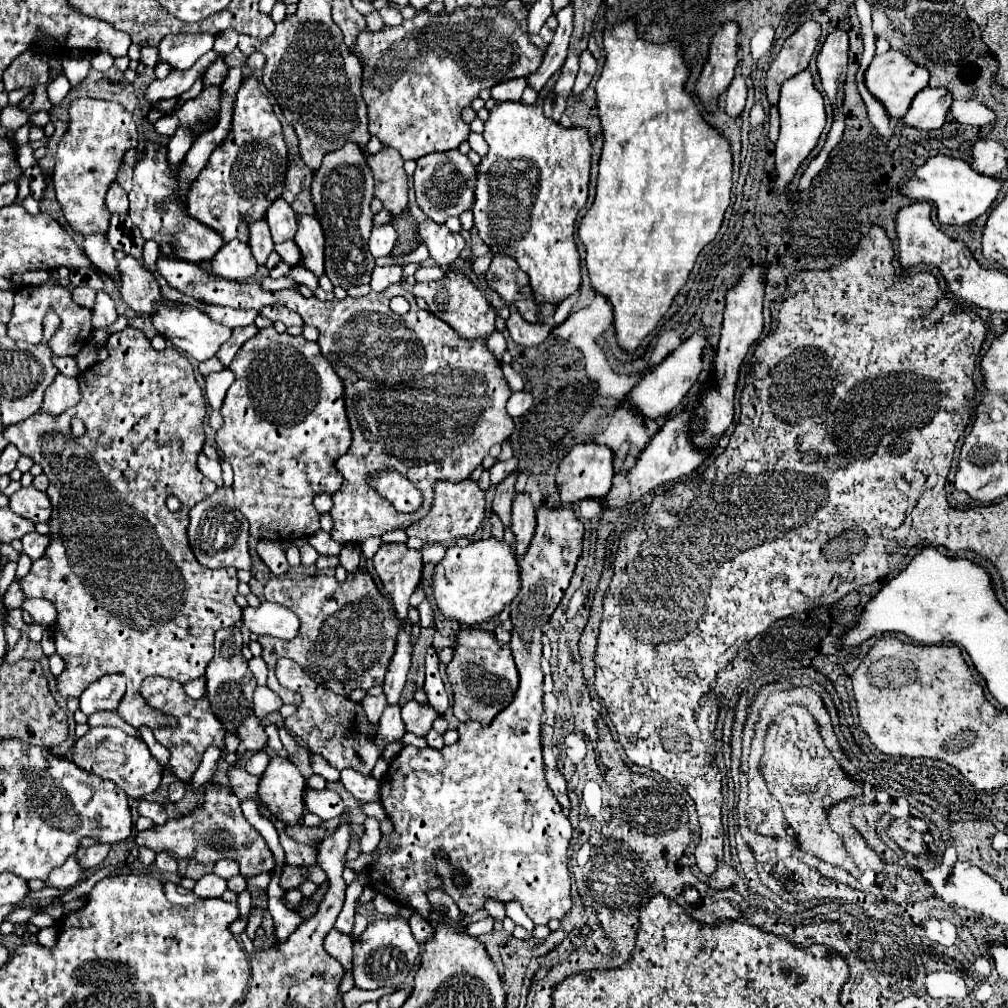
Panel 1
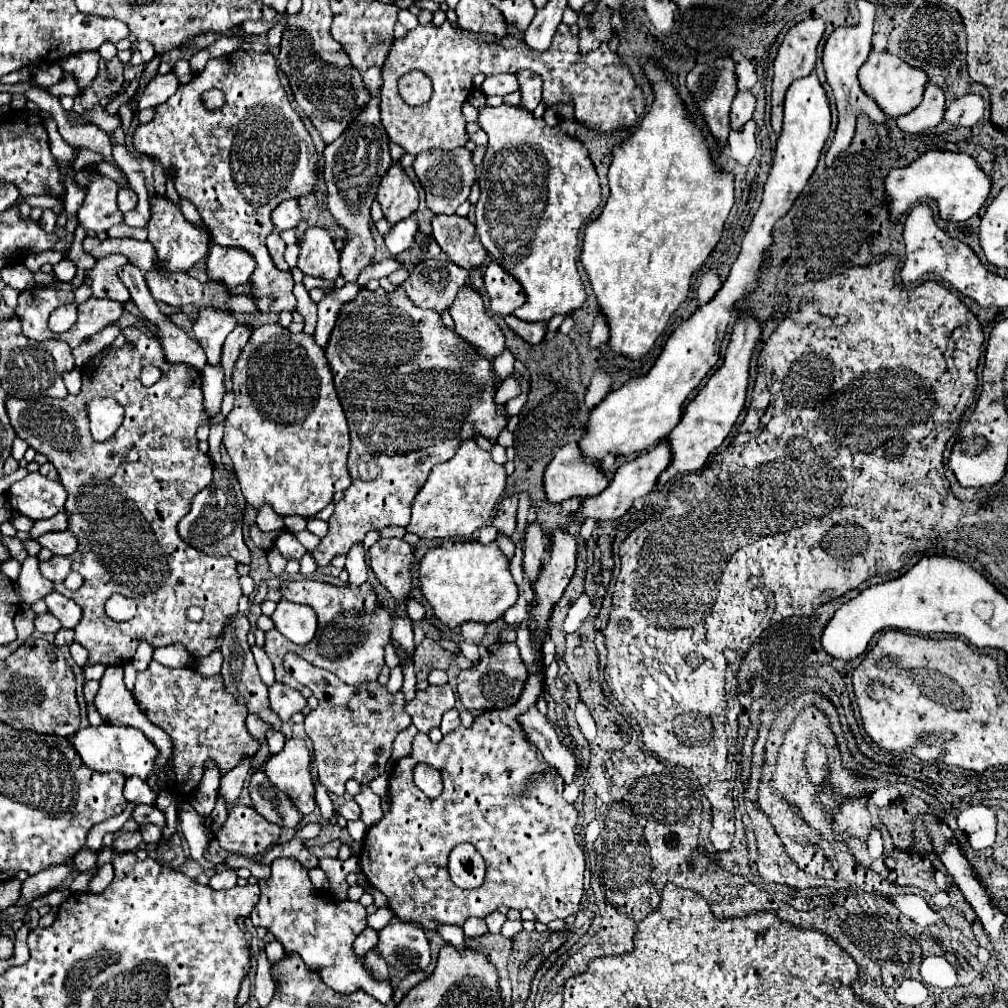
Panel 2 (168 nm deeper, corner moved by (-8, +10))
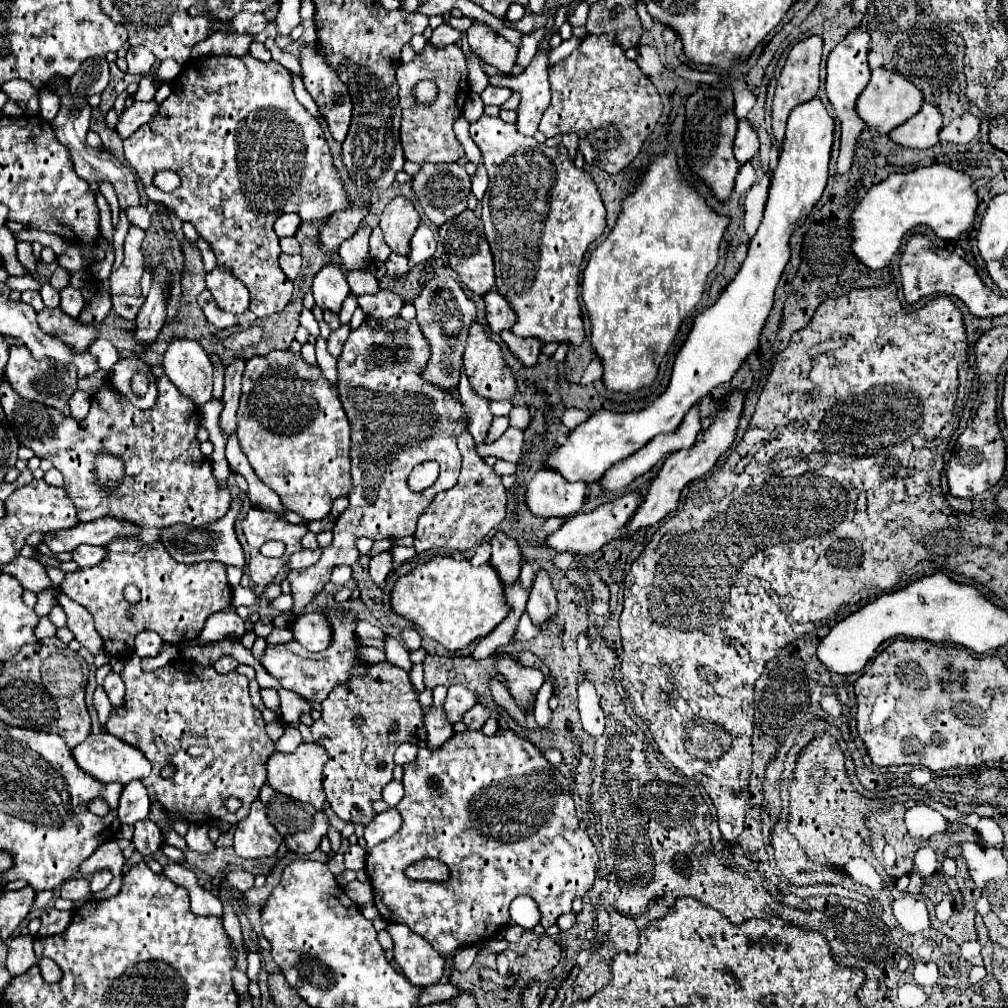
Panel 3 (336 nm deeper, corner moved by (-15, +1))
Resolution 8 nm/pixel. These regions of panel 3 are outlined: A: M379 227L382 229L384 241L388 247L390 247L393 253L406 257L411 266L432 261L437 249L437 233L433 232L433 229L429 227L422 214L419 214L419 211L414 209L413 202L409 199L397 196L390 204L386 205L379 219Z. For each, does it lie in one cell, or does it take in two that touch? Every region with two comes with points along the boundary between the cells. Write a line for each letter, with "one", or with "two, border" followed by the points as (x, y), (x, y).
A: two, border (423, 218), (418, 223), (409, 241), (407, 258)

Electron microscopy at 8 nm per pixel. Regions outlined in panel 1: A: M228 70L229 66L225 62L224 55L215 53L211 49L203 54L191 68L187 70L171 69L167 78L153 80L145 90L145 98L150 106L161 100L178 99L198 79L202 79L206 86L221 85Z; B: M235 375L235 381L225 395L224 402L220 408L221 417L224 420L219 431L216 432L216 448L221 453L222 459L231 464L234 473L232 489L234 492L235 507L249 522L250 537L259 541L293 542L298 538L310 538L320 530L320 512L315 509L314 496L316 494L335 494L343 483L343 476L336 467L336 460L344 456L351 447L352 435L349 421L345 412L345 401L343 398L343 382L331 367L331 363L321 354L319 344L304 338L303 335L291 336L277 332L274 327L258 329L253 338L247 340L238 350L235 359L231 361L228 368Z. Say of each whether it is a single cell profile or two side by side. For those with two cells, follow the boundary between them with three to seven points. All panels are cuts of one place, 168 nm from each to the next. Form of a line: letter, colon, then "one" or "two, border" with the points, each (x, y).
A: two, border (223, 59), (215, 60), (202, 78)
B: one

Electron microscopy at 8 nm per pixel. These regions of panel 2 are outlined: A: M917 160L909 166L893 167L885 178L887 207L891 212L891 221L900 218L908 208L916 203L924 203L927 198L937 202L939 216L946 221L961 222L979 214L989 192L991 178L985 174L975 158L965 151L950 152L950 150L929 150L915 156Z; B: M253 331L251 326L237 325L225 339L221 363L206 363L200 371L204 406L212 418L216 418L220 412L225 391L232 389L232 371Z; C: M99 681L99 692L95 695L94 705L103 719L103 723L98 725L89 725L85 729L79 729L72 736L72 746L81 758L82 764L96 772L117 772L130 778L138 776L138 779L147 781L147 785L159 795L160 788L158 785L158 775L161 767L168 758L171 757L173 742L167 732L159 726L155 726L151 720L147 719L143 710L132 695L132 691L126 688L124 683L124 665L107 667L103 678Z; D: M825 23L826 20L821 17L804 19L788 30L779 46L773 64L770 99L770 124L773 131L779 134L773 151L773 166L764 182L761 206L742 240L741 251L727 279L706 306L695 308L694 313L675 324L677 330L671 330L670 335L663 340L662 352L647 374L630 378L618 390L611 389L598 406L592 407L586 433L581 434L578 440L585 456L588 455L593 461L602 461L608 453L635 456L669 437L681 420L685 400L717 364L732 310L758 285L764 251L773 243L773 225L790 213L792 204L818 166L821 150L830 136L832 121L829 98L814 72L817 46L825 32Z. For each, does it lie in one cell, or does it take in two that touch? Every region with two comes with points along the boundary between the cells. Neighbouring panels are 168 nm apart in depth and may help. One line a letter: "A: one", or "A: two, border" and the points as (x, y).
A: one
B: two, border (221, 363), (223, 384), (226, 390)
C: two, border (103, 723), (137, 727), (156, 746), (159, 754), (155, 762), (155, 770), (147, 780)
D: two, border (813, 72), (795, 79), (786, 89), (779, 135)

